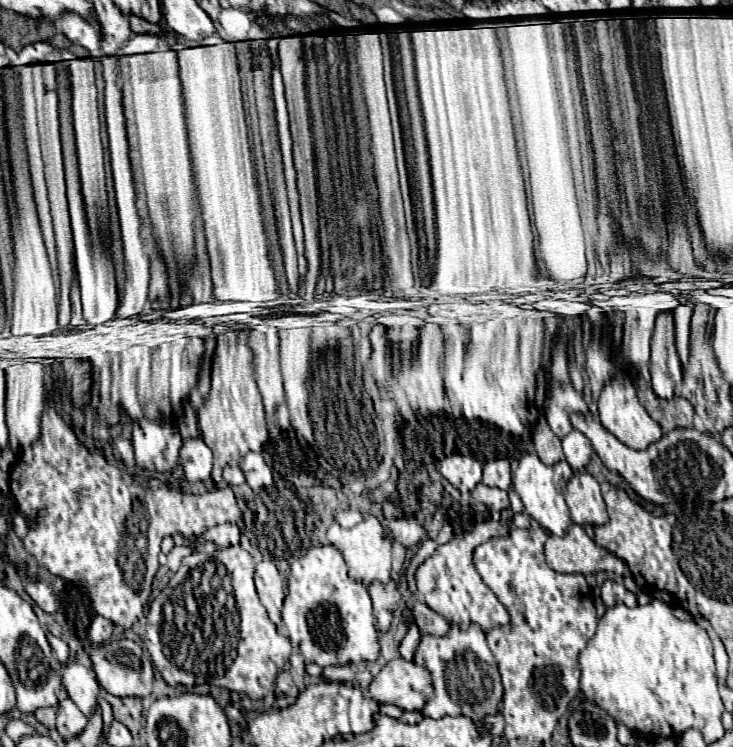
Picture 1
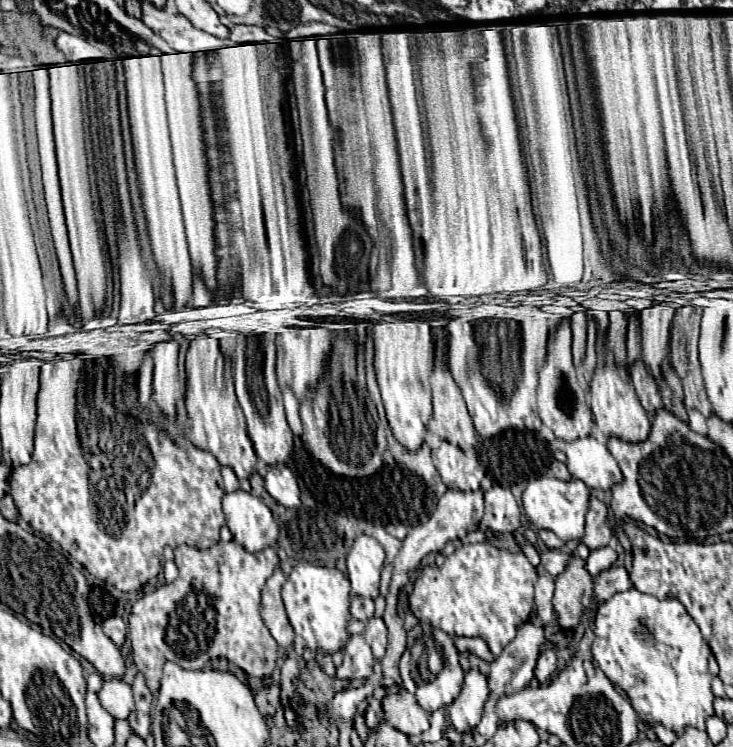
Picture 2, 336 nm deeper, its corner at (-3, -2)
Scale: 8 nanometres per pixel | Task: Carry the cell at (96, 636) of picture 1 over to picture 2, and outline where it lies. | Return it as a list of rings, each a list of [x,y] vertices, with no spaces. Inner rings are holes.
[[[113,615],[103,623],[103,631],[105,635],[117,645],[121,647],[125,643],[125,635],[127,635],[127,625],[123,623],[123,619],[117,615]]]

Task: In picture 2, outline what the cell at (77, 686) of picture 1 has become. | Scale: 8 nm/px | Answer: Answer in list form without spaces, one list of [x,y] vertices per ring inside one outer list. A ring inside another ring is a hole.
[[[109,679],[99,689],[99,701],[103,703],[103,709],[109,711],[115,719],[127,719],[133,711],[133,693],[131,685],[123,679]]]

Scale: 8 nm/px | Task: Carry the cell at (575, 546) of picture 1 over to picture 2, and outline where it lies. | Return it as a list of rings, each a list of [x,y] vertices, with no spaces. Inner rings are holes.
[[[571,553],[567,569],[555,579],[553,607],[557,611],[557,623],[563,631],[573,631],[583,615],[583,609],[591,603],[593,579],[585,569],[585,561]]]

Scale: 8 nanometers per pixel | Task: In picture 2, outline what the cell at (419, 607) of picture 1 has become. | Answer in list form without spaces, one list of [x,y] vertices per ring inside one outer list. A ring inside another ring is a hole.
[[[453,637],[453,643],[461,653],[467,651],[467,653],[473,653],[473,655],[485,659],[485,661],[493,661],[495,659],[493,653],[489,651],[487,643],[481,637]]]

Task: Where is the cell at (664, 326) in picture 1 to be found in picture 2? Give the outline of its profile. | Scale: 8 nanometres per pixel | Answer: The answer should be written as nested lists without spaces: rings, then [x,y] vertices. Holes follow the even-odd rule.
[[[667,303],[643,309],[641,319],[641,359],[653,377],[661,377],[661,363],[669,353],[671,325],[675,309]]]

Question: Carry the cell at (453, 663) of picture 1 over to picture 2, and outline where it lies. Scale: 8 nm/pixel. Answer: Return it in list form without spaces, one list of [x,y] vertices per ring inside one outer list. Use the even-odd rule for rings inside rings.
[[[469,669],[465,673],[459,697],[447,707],[451,725],[459,731],[473,729],[483,717],[483,709],[489,693],[491,689],[487,675],[483,675],[479,669]]]

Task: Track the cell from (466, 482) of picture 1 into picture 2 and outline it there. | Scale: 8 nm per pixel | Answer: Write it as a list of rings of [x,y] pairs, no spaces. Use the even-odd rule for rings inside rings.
[[[443,443],[433,453],[433,463],[449,489],[479,489],[483,479],[483,469],[479,473],[479,465],[471,461],[459,447]]]

